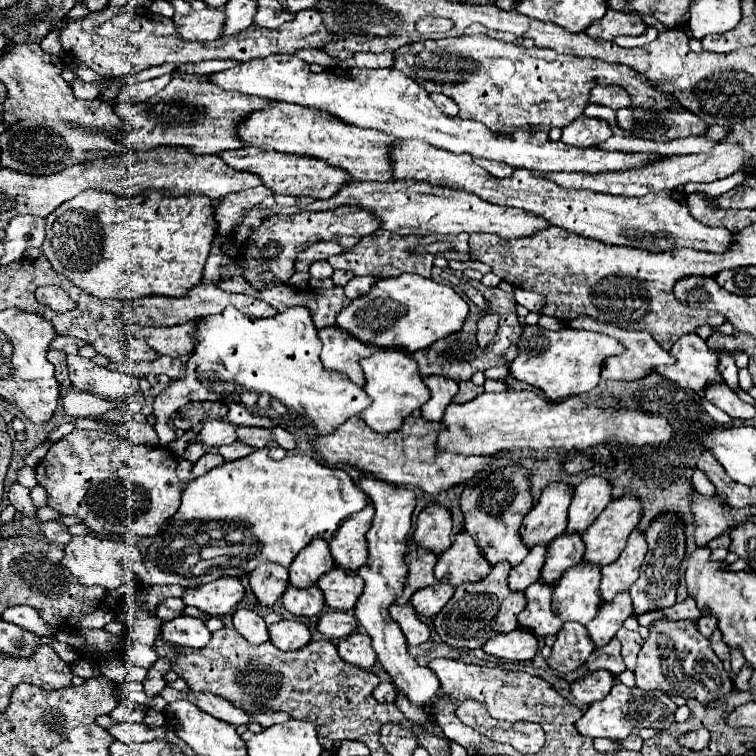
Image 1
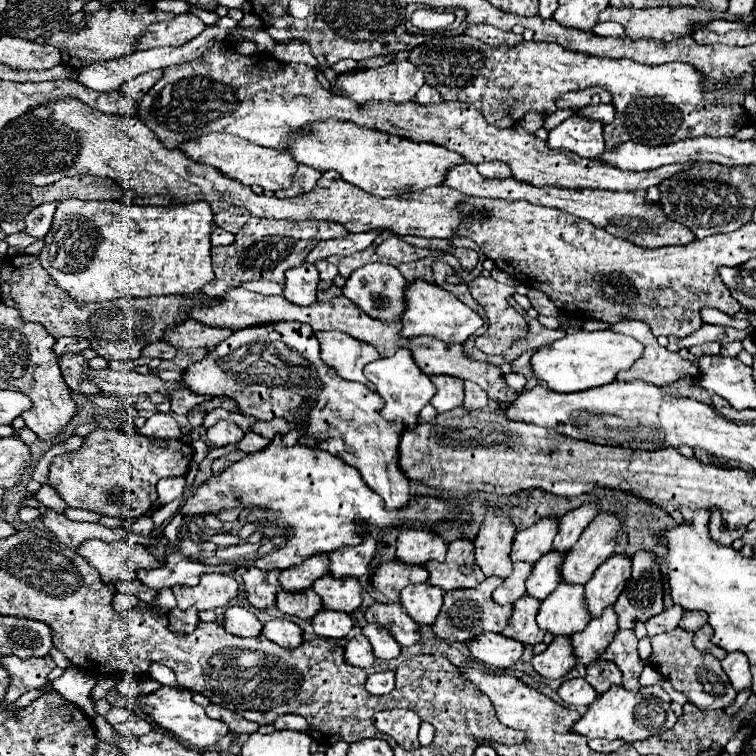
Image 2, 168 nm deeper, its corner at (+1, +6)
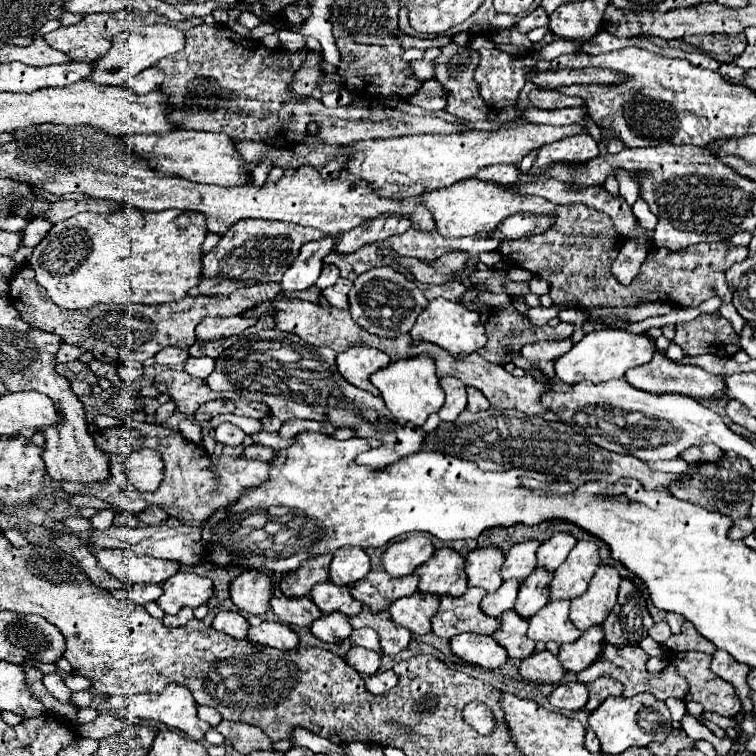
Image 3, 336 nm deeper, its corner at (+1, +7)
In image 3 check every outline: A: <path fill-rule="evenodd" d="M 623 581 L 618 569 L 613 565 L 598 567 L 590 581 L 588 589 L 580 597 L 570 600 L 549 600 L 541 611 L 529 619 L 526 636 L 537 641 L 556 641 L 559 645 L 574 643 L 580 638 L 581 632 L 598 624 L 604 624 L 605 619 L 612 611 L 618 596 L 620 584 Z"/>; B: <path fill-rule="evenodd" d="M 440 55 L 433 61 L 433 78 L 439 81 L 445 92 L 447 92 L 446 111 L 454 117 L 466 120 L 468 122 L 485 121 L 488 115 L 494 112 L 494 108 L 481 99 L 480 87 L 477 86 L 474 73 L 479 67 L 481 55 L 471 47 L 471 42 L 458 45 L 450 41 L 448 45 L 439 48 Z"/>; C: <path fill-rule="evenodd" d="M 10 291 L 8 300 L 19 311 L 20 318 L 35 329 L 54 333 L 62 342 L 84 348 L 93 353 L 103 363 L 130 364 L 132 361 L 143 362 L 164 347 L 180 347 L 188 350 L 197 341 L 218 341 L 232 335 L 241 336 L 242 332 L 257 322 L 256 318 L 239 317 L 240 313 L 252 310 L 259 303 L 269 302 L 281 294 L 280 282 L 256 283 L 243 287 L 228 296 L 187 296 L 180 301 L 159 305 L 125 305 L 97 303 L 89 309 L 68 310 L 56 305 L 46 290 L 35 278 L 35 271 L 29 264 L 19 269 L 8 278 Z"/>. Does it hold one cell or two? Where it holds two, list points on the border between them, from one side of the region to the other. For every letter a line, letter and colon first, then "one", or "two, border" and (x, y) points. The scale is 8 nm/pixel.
A: two, border (571, 602), (568, 615), (580, 632)
B: one
C: two, border (238, 316), (205, 317), (194, 328), (195, 339)

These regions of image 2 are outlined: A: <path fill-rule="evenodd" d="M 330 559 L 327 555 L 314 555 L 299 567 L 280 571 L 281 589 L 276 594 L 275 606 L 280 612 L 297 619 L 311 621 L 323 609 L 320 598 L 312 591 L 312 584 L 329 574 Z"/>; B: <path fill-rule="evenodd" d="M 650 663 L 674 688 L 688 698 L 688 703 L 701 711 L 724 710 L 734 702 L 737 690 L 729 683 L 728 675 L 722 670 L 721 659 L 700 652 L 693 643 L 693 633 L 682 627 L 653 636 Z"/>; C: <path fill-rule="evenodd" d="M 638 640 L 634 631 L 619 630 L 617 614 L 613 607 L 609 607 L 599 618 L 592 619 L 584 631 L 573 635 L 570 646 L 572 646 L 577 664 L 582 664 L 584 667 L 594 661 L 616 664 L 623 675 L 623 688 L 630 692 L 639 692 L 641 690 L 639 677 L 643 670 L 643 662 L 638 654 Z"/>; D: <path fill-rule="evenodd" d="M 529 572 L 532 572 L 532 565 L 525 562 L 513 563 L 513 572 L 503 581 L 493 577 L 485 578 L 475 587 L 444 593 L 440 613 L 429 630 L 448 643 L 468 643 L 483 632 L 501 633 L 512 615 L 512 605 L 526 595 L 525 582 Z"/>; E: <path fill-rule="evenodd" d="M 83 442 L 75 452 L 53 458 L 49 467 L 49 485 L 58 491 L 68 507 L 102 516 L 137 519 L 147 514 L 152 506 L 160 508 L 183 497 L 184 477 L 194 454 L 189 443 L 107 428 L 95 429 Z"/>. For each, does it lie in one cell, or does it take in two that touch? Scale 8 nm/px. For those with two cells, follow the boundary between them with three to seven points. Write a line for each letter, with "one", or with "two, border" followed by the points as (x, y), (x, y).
A: two, border (311, 587), (300, 591), (281, 589)
B: one
C: two, border (619, 630), (608, 645), (597, 660)
D: two, border (502, 581), (491, 593), (491, 599), (501, 605), (511, 605)
E: two, border (184, 476), (162, 478), (155, 485), (156, 497), (152, 503), (153, 505)

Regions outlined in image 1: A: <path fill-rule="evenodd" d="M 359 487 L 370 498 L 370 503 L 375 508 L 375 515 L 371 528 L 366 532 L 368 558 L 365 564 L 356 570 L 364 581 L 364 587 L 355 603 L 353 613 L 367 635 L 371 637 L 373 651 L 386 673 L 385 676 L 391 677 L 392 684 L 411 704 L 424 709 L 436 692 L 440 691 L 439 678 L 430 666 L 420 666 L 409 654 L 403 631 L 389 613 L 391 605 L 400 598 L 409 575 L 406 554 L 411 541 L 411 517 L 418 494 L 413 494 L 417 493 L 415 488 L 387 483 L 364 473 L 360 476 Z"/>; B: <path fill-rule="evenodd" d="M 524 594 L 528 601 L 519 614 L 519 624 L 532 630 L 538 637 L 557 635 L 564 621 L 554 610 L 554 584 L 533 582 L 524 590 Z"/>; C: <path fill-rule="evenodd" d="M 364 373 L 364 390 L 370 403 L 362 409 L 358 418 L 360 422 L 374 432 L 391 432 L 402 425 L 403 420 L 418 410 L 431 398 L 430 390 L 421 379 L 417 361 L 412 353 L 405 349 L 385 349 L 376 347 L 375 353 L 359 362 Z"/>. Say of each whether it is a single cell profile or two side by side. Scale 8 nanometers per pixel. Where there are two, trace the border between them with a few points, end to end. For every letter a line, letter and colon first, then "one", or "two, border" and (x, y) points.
A: one
B: one
C: one

